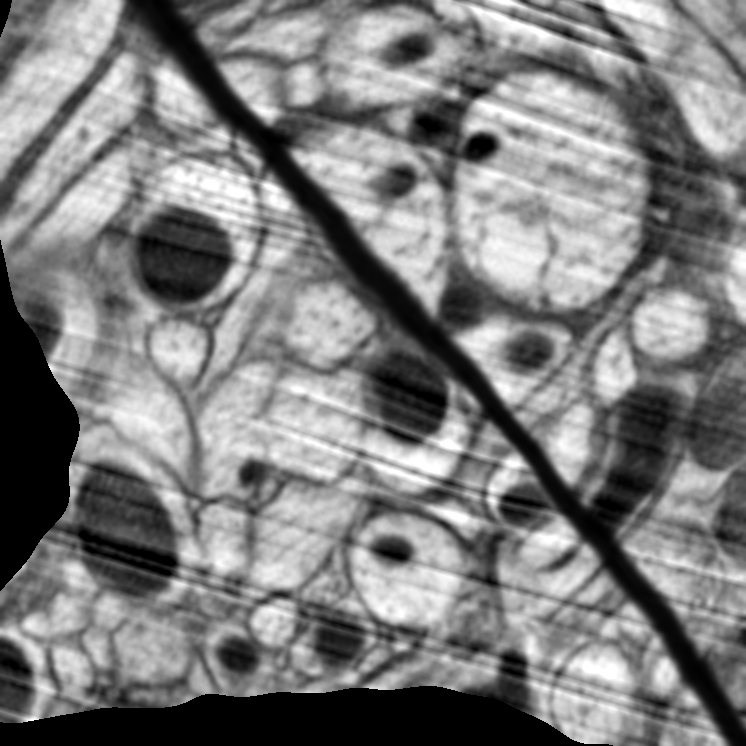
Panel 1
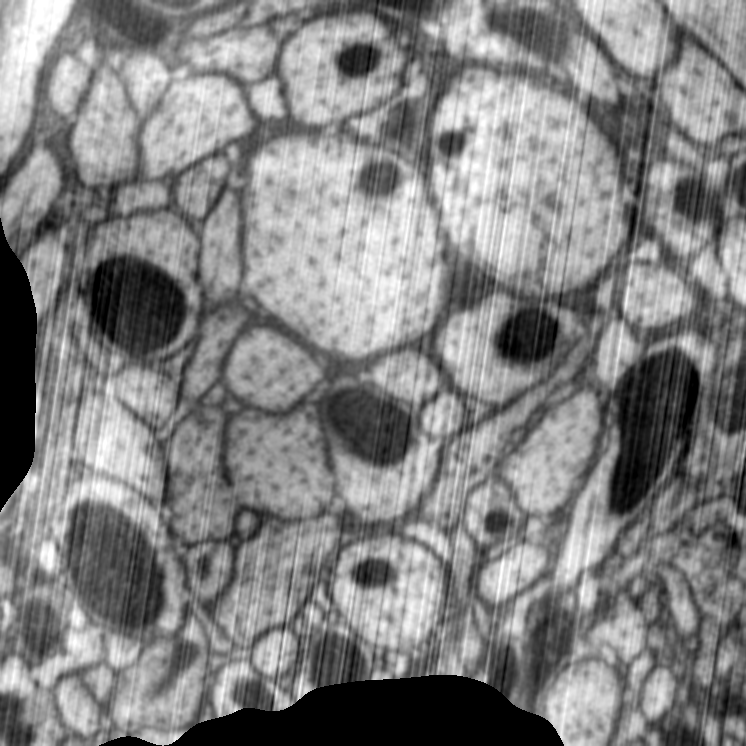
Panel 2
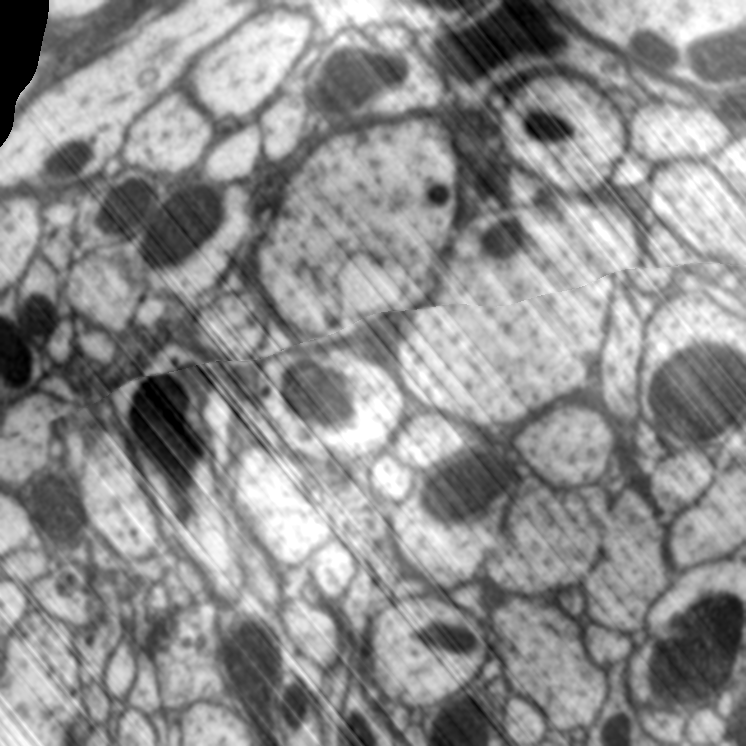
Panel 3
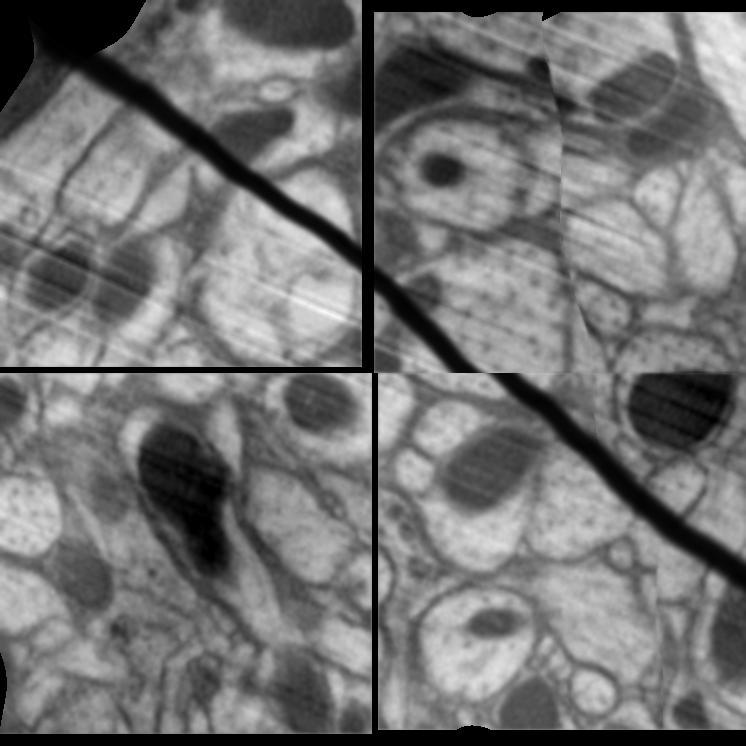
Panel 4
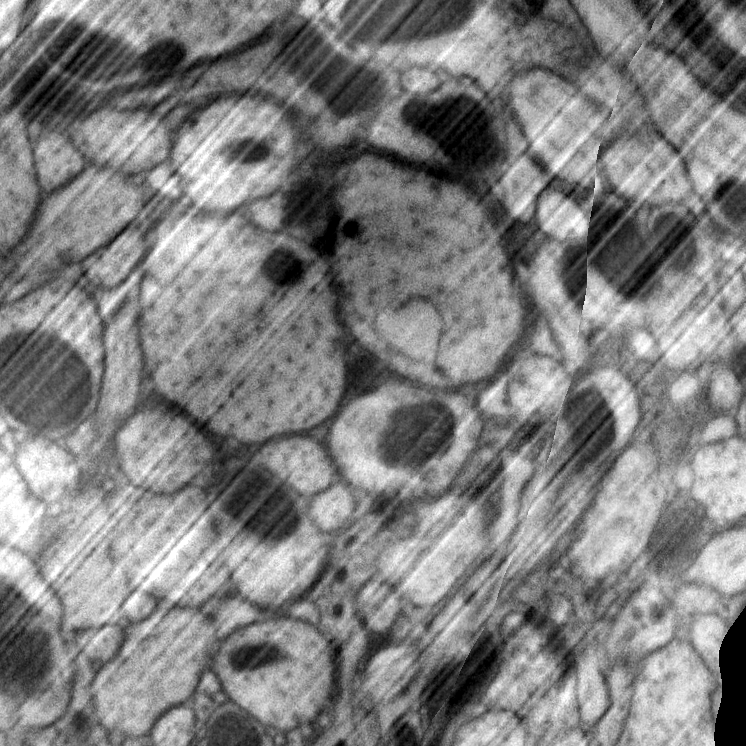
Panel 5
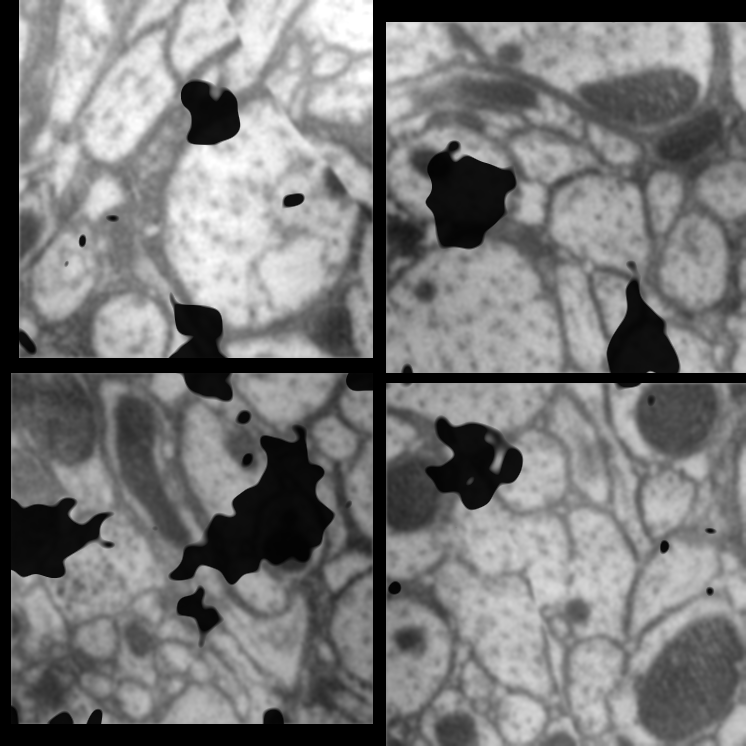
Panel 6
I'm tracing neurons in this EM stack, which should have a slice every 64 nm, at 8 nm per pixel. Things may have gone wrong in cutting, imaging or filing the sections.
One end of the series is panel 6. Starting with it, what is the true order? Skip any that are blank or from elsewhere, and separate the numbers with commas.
6, 1, 2, 4, 3, 5

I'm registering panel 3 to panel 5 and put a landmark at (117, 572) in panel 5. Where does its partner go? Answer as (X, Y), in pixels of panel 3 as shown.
(598, 572)

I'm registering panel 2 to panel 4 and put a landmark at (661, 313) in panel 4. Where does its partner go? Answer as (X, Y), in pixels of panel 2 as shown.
(146, 194)

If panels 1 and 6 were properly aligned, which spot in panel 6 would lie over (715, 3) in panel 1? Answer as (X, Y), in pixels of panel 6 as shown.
(127, 16)

